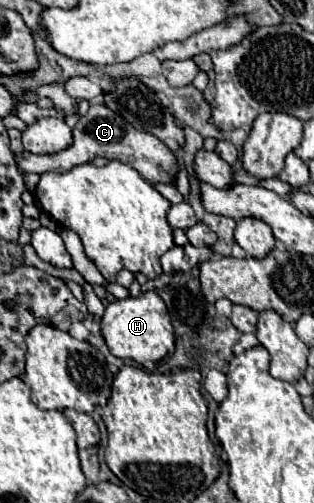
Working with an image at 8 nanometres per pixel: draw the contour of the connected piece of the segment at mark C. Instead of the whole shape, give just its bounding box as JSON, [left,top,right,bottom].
[21,105,179,183]

